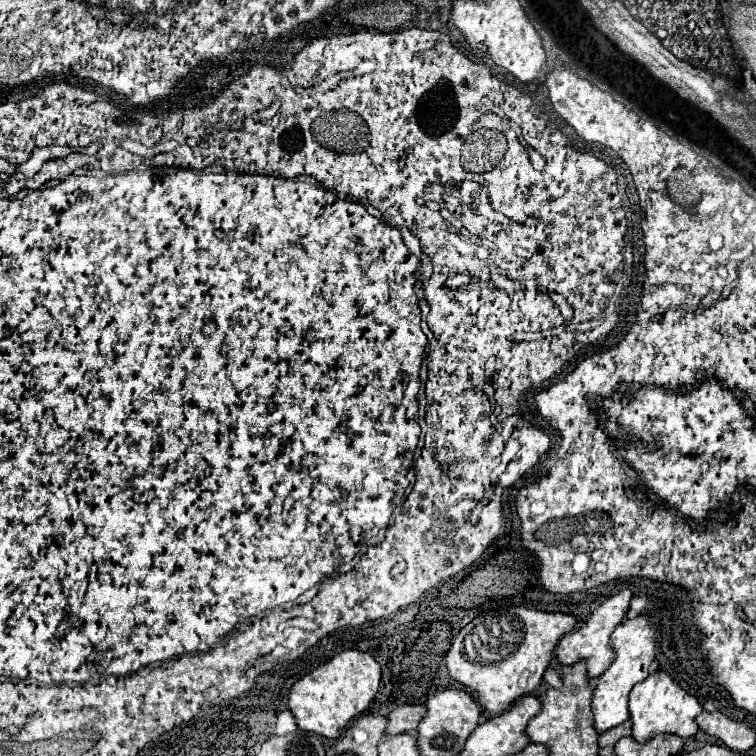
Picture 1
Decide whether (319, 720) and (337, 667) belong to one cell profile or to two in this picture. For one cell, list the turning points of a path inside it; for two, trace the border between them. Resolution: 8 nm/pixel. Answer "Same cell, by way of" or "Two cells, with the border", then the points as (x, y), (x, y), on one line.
Same cell, by way of (337, 685)

